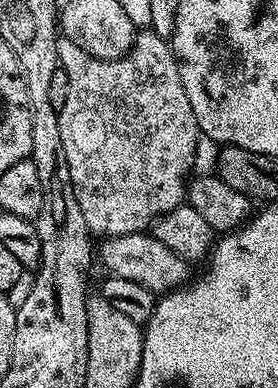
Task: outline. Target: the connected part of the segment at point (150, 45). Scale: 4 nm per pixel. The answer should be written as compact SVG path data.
M141 30L134 35L133 46L123 58L100 60L87 54L87 50L79 50L75 42L61 38L57 41L57 62L69 79L67 102L63 102L63 106L57 113L59 134L63 134L63 151L67 153L67 170L71 174L71 186L75 190L75 199L79 201L79 210L83 210L83 219L86 220L90 233L97 238L144 233L163 214L186 203L187 181L193 172L195 146L199 135L195 110L191 110L191 102L187 102L187 90L183 90L183 78L179 74L179 66L173 57L172 47L167 43L166 37L155 34L151 30Z

